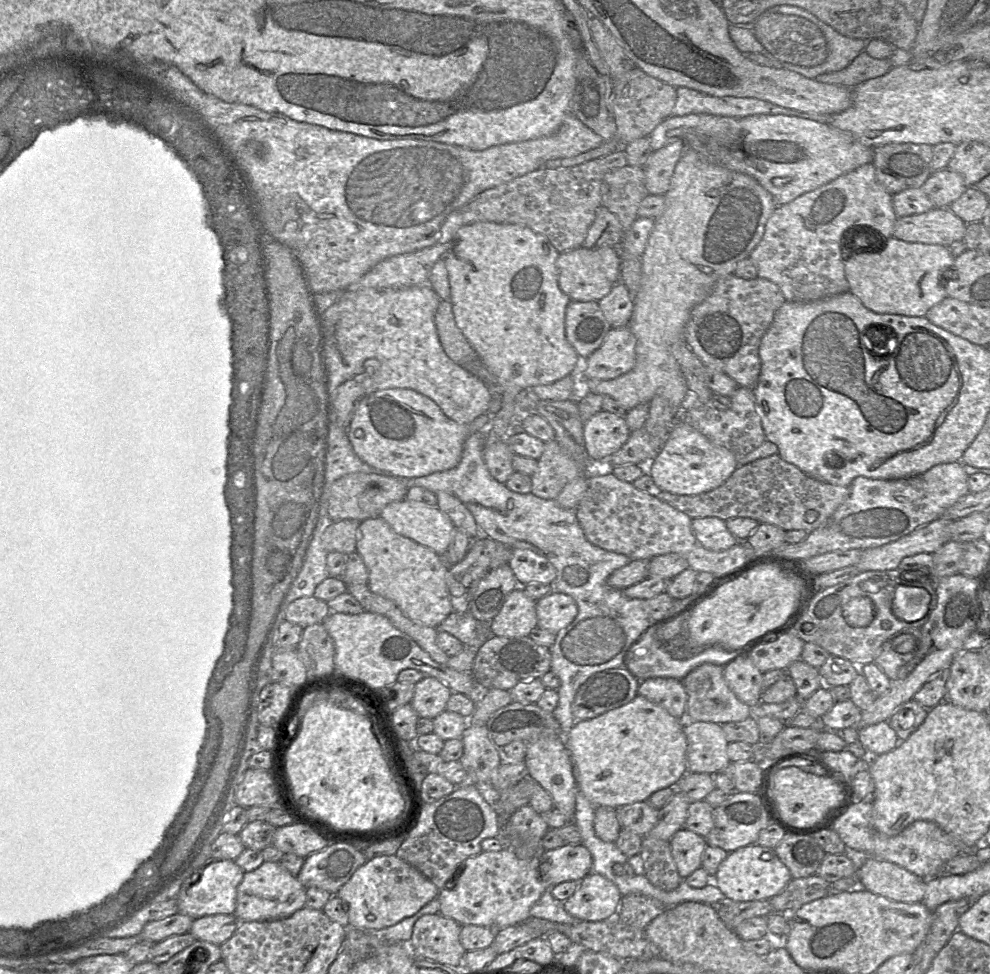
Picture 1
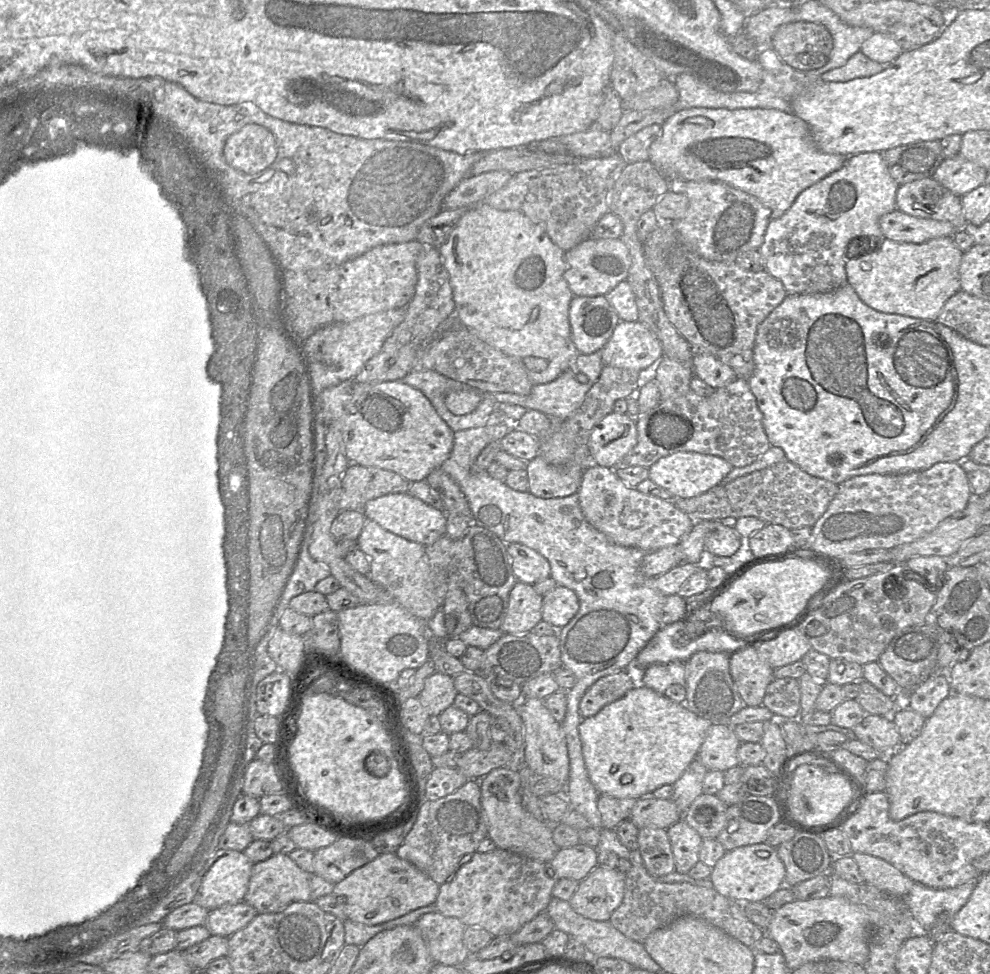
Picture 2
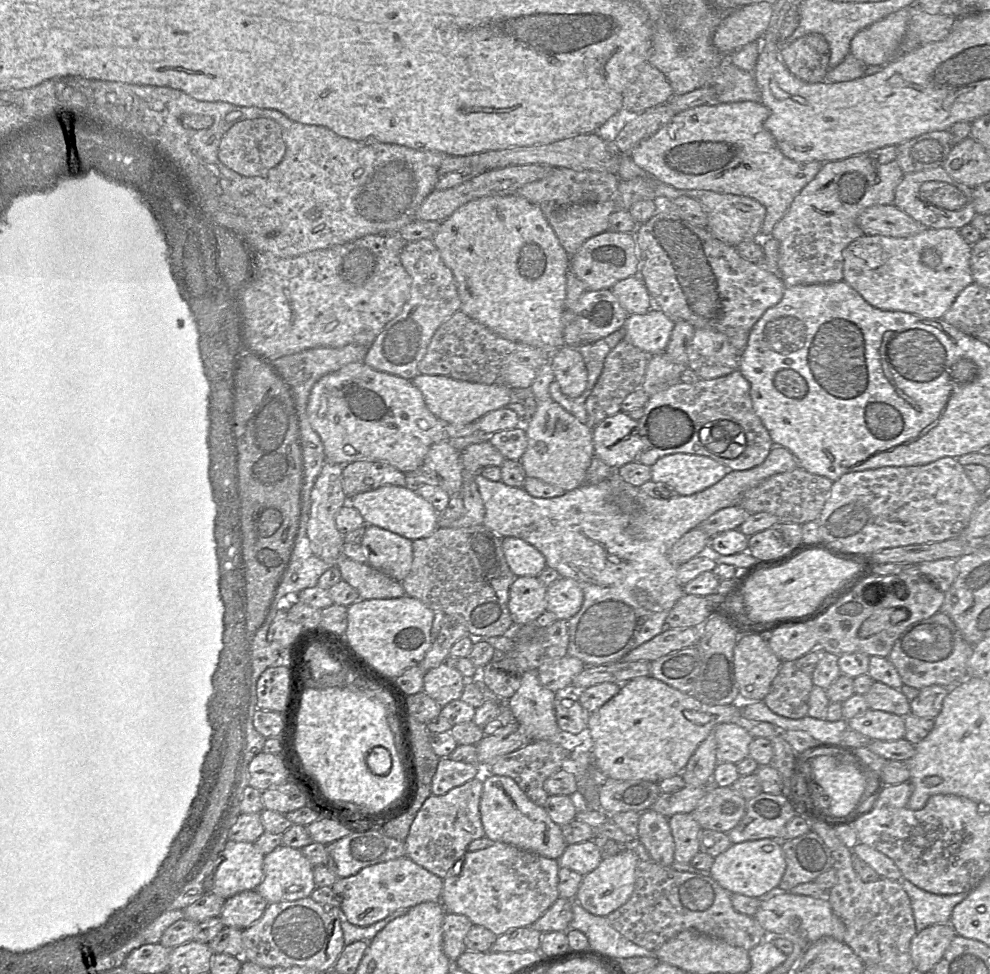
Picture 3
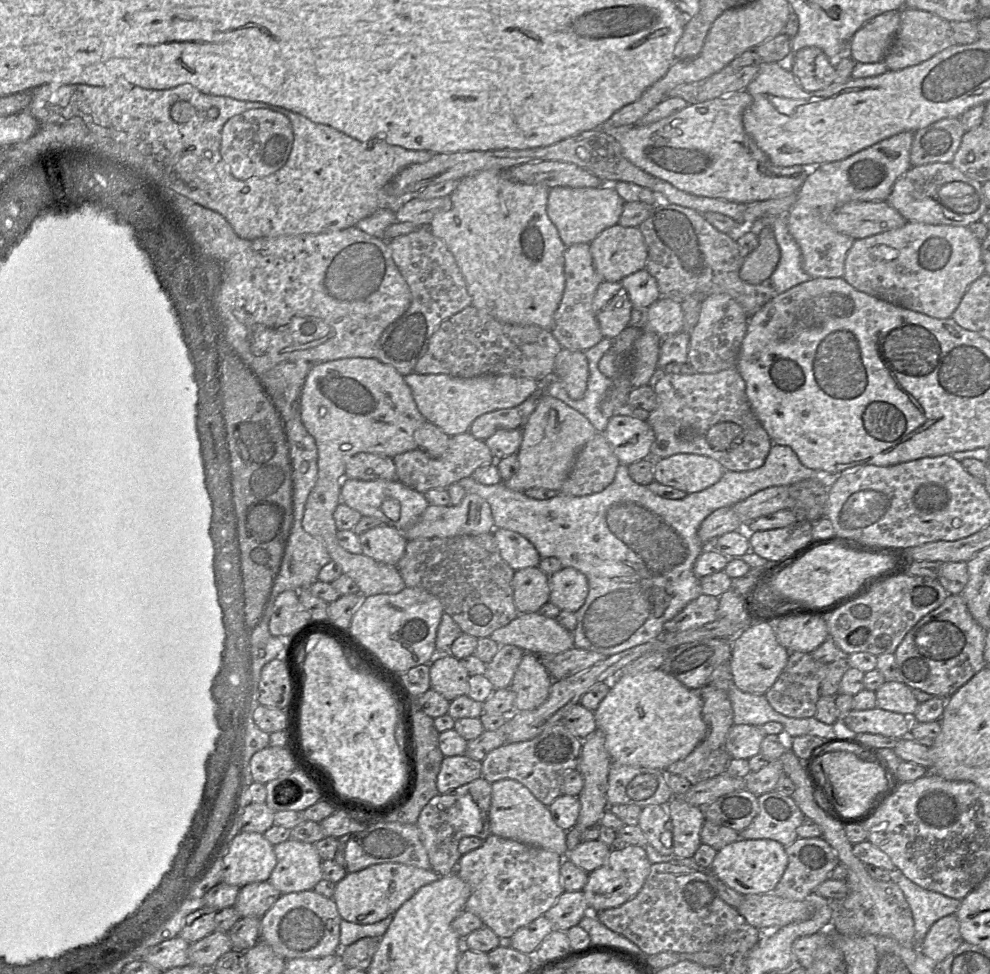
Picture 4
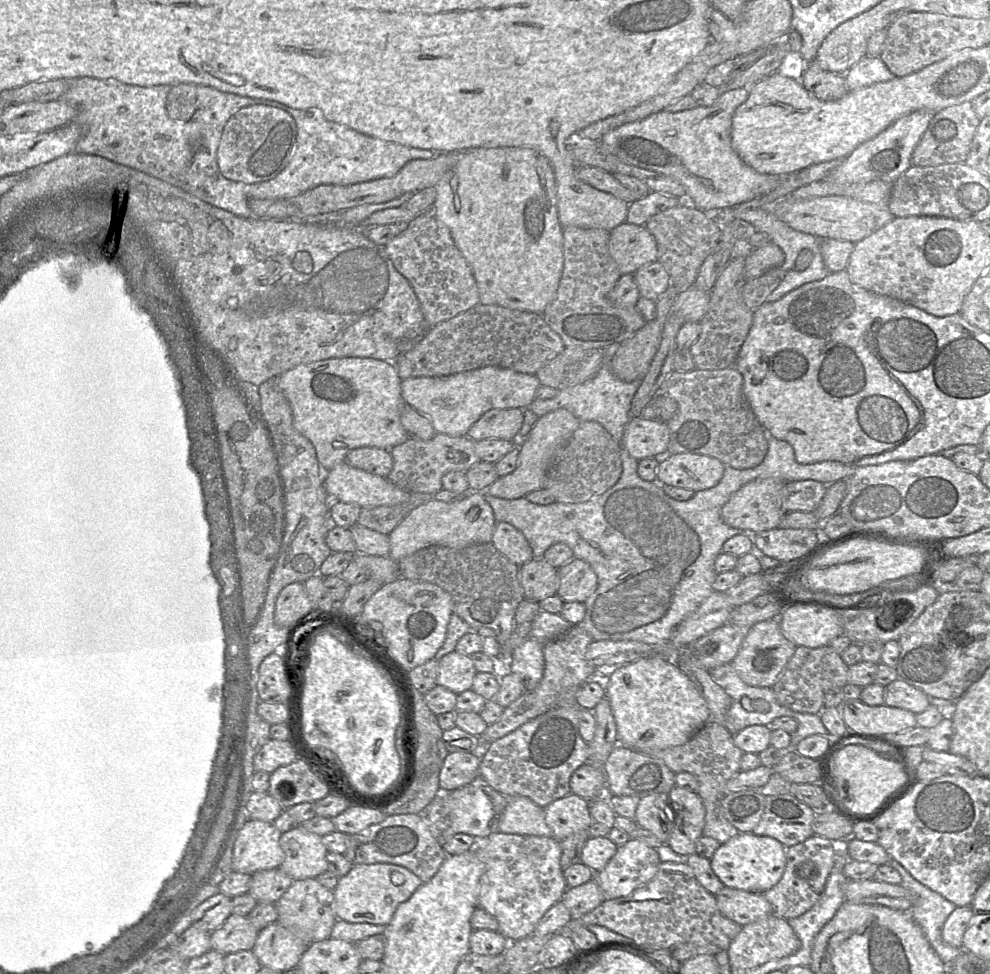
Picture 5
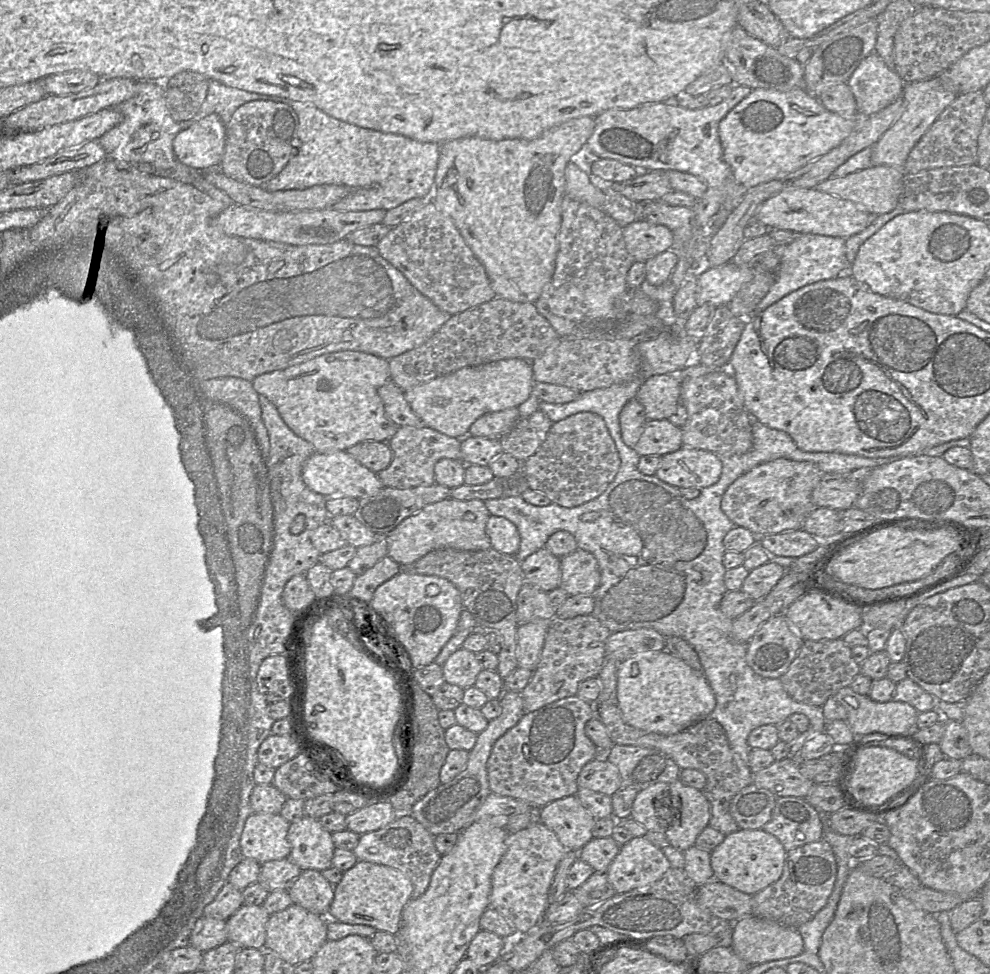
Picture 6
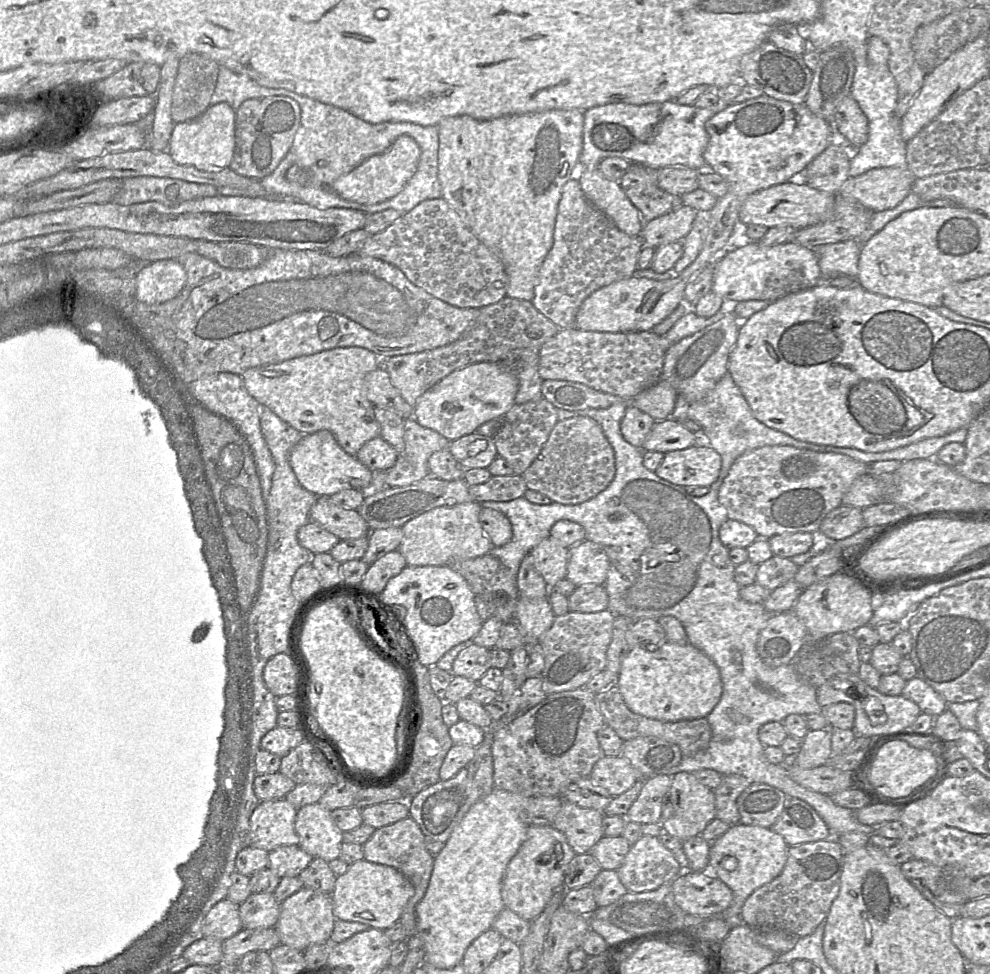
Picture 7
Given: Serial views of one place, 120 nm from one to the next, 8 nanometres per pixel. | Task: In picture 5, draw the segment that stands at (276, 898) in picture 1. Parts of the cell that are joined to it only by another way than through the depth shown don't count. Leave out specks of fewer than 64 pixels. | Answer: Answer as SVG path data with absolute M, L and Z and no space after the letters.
M302 825L282 833L280 846L284 852L281 868L294 881L316 878L327 871L328 850L322 836L308 831Z

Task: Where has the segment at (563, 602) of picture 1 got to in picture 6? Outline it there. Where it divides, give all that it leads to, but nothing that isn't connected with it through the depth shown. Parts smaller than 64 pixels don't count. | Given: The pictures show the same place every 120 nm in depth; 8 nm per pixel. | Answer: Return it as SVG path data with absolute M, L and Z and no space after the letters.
M583 549L561 558L560 587L573 595L593 595L601 581L600 569L595 556Z

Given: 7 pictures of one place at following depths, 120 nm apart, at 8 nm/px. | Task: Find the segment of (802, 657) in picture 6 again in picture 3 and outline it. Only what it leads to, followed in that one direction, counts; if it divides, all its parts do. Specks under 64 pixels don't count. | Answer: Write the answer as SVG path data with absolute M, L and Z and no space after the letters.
M783 661L763 701L777 715L800 719L808 716L813 686L811 675L800 670L796 661Z

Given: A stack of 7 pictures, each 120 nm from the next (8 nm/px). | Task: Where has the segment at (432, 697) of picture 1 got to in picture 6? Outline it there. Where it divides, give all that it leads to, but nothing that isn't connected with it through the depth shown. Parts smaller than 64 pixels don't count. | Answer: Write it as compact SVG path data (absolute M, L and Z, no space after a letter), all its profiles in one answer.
M459 648L442 665L444 680L463 689L474 686L476 678L483 670L476 653Z

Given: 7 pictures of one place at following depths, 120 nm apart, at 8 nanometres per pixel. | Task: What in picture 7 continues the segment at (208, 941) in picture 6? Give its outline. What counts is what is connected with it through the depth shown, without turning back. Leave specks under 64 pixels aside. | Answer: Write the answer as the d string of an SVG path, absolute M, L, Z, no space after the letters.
M227 898L218 902L205 918L204 937L225 941L241 931L243 925L239 906Z

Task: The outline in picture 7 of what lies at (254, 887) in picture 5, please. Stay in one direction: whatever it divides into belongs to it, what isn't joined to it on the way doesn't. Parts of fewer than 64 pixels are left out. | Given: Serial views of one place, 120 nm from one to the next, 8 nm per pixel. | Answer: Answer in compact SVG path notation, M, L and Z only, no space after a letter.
M286 845L269 852L270 868L280 878L295 877L312 862L313 856L305 852L299 845Z

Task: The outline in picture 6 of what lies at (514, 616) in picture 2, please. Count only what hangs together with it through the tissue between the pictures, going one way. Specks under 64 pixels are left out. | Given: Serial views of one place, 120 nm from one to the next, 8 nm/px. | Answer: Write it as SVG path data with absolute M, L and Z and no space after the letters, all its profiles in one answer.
M545 547L530 554L521 562L525 581L549 592L560 587L561 558L555 556Z

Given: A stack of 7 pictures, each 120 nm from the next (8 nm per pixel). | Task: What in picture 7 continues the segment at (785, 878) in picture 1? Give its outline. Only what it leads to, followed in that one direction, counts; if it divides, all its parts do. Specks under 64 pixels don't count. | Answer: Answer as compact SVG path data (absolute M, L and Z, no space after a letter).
M740 822L732 825L711 843L710 872L725 883L733 893L731 905L719 915L724 921L731 916L741 916L742 906L750 894L782 872L788 858L788 849L784 838L771 828L745 825Z

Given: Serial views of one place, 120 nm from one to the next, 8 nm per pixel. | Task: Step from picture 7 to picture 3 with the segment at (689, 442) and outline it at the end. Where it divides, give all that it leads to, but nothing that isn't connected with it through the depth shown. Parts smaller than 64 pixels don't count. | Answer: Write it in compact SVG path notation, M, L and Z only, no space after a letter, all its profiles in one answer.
M625 412L605 418L593 428L592 435L594 456L616 470L633 462L642 449L638 422Z

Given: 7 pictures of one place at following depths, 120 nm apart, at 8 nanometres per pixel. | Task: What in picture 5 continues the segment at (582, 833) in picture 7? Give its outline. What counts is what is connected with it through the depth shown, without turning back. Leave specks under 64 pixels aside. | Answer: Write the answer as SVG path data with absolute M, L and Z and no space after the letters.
M575 795L555 800L544 808L545 821L552 830L553 837L561 842L567 837L588 831L594 822L589 812L590 801Z

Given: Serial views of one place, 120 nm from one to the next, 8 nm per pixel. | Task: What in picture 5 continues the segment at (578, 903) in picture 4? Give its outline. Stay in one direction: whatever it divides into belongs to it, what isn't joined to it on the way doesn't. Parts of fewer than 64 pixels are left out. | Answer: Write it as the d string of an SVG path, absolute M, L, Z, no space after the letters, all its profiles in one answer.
M593 878L576 887L568 887L560 900L570 912L571 919L578 919L604 901L603 893Z

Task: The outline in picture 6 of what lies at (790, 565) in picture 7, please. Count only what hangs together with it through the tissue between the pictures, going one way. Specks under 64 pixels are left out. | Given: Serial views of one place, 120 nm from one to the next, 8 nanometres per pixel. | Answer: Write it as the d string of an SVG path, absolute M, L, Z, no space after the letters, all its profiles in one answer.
M768 561L754 568L745 578L741 590L755 601L763 599L784 576L787 569L780 564Z

